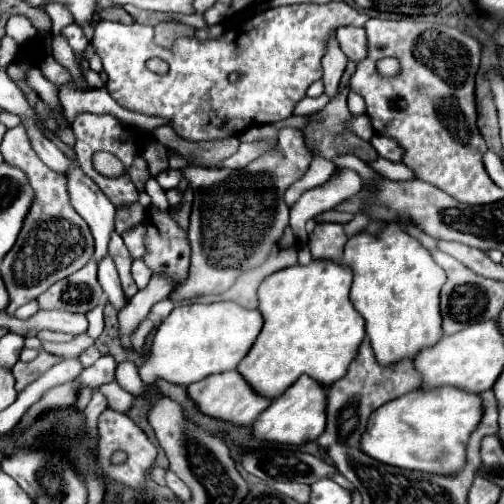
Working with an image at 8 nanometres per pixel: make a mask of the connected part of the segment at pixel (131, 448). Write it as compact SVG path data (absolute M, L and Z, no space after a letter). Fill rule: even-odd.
M103 410L99 416L99 464L103 474L109 480L115 480L123 486L129 488L145 488L145 478L147 478L147 470L153 466L157 458L157 448L151 444L151 440L147 438L147 434L125 414L115 412L115 410ZM115 450L123 450L127 452L127 462L121 466L111 464L111 454Z

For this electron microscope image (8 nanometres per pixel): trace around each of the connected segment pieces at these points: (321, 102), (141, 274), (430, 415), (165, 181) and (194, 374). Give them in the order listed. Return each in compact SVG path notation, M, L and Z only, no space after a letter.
M325 94L319 96L319 98L309 98L309 96L307 96L307 98L303 98L303 100L295 106L293 114L295 114L295 116L311 116L311 114L321 112L321 110L325 108L325 104L327 104Z
M133 262L133 280L139 288L145 288L151 278L151 268L145 266L145 262Z
M453 386L413 390L371 414L361 438L361 448L371 458L397 468L453 476L465 468L467 442L481 418L483 402L479 394L457 390Z
M165 170L165 172L161 172L159 176L157 176L157 182L165 188L165 190L171 190L171 188L175 188L179 182L183 180L183 172L181 170Z
M235 302L175 306L173 312L157 328L151 346L151 356L147 356L147 360L139 368L139 374L143 382L149 384L153 384L157 378L165 378L169 382L187 386L215 372L237 368L237 364L253 346L261 328L261 312L243 308Z

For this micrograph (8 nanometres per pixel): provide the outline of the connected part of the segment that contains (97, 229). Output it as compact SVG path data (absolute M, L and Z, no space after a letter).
M73 158L73 170L69 172L69 194L73 208L77 214L89 224L91 234L95 238L95 262L101 262L109 254L109 238L113 232L113 220L115 220L115 206L97 190L97 184L81 174L81 168L77 166L77 160Z

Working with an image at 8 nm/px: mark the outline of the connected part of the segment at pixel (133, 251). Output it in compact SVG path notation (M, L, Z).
M137 224L135 228L127 230L123 234L123 240L125 240L125 246L127 246L131 258L133 260L143 260L143 256L147 254L147 248L145 248L145 226Z

